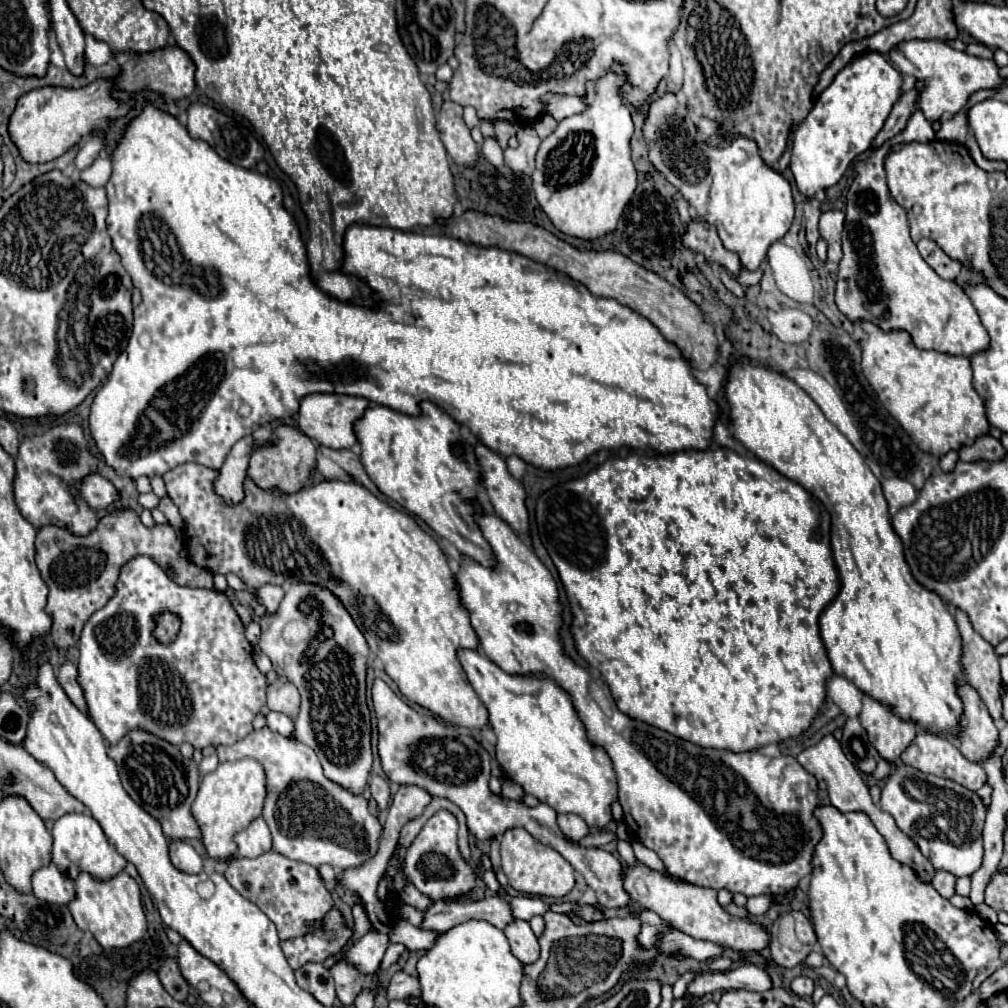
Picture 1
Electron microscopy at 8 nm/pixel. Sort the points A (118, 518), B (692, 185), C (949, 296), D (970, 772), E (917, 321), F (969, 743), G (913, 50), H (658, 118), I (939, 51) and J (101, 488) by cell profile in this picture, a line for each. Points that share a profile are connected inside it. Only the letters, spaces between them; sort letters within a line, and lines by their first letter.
A
B H
C E
D
F
G I
J

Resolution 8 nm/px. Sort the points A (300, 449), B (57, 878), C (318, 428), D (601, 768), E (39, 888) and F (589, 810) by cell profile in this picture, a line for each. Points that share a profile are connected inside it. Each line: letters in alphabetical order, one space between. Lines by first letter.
A
B E
C
D F

